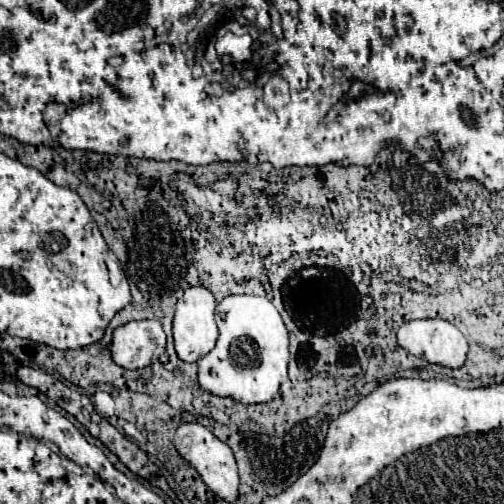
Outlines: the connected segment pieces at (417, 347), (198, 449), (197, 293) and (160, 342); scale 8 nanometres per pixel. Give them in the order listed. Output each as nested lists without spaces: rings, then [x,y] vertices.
[[[410,320],[400,326],[398,344],[426,362],[448,368],[460,368],[468,352],[464,334],[446,320]]]
[[[184,422],[178,426],[174,434],[174,446],[178,454],[188,460],[188,464],[200,474],[204,484],[218,494],[220,498],[232,502],[236,500],[236,490],[238,490],[238,470],[236,470],[236,460],[232,456],[232,450],[226,442],[218,440],[208,428],[204,428],[200,422]]]
[[[192,286],[184,292],[184,296],[178,300],[176,304],[176,314],[174,314],[174,346],[176,346],[176,354],[182,362],[196,362],[198,358],[206,356],[216,340],[218,340],[218,328],[214,322],[214,308],[216,308],[216,300],[212,296],[210,290],[206,290],[204,286]]]
[[[132,320],[112,332],[112,360],[128,370],[146,368],[166,350],[166,336],[158,320]]]

